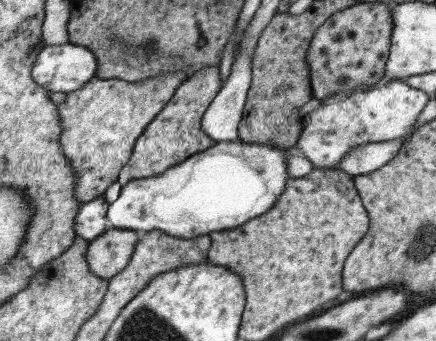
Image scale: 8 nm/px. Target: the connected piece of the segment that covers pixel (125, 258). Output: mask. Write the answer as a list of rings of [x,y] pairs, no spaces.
[[[113,228],[89,241],[86,259],[91,273],[112,279],[129,264],[138,236],[139,233]]]

